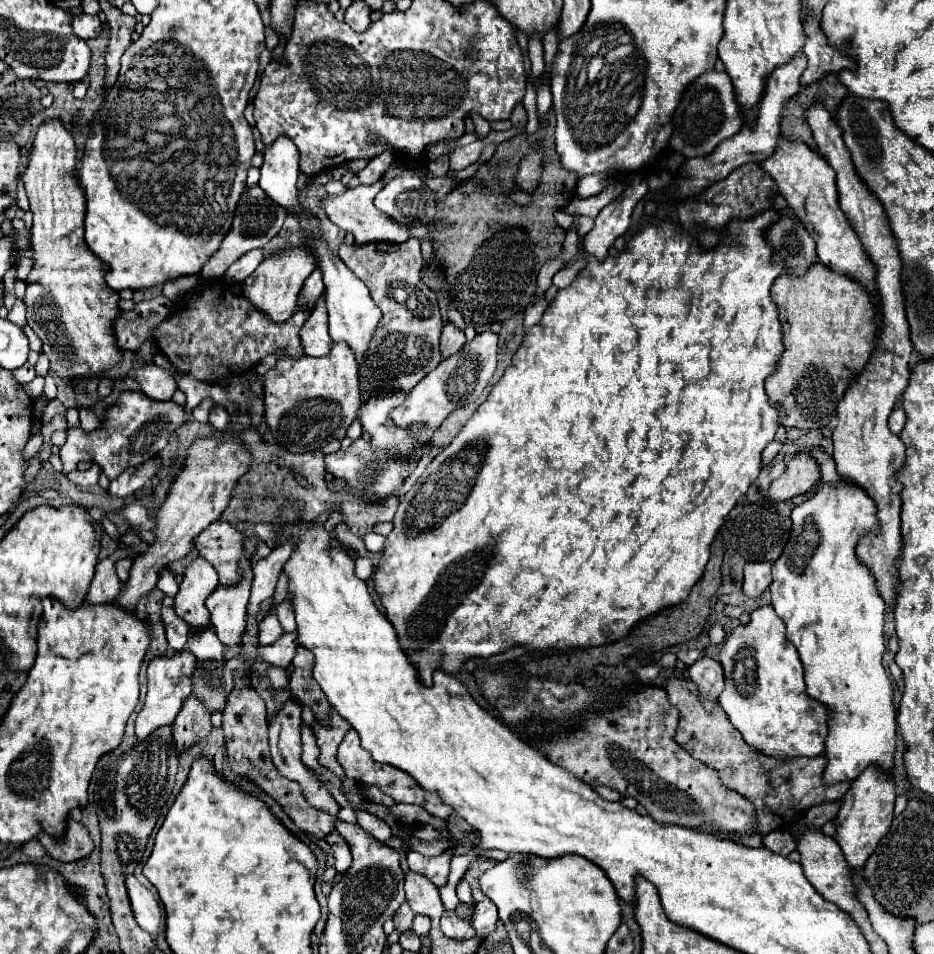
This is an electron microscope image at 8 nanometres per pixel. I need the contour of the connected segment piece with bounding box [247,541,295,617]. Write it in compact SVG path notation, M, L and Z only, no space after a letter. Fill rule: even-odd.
M287 541L287 543L283 543L283 547L277 545L267 559L261 559L261 561L255 563L255 579L253 579L251 599L249 599L249 605L247 605L247 615L249 617L257 617L261 601L265 601L273 595L279 573L283 569L283 565L287 563L287 557L293 551L295 551L293 541Z

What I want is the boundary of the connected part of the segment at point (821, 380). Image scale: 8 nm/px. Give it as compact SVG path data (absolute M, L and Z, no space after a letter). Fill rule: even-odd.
M815 261L805 275L789 275L787 271L773 283L771 297L779 305L779 321L783 327L783 353L775 371L767 377L765 387L771 403L775 403L781 411L779 421L785 427L799 427L799 429L819 429L827 427L835 417L837 403L841 401L851 373L859 371L871 351L875 349L875 335L877 335L877 307L873 295L855 279L835 273L825 267L821 261Z

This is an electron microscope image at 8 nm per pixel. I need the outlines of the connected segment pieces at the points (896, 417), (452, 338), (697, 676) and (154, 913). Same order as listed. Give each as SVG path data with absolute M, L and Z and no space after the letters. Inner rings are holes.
M895 407L893 413L891 413L891 417L889 417L889 429L891 429L895 435L899 435L901 429L903 429L903 425L905 425L905 413L903 413L901 407Z
M451 321L445 323L445 327L441 331L441 355L443 355L443 359L447 355L453 355L455 351L459 351L463 347L463 343L465 343L465 333L459 327L455 327Z
M715 659L695 661L689 667L689 677L699 687L699 699L703 703L705 711L713 711L717 707L719 695L723 693L723 687L725 687L725 675L723 675L721 663Z
M127 875L127 891L133 905L137 925L147 931L151 937L159 935L161 927L161 905L151 891L147 891L133 875Z

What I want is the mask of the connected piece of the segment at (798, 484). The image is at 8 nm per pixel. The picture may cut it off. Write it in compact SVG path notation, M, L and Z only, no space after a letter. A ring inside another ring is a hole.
M795 453L791 459L787 459L785 473L771 483L765 497L777 501L793 499L797 495L811 491L819 479L821 479L821 471L815 459L809 453Z

